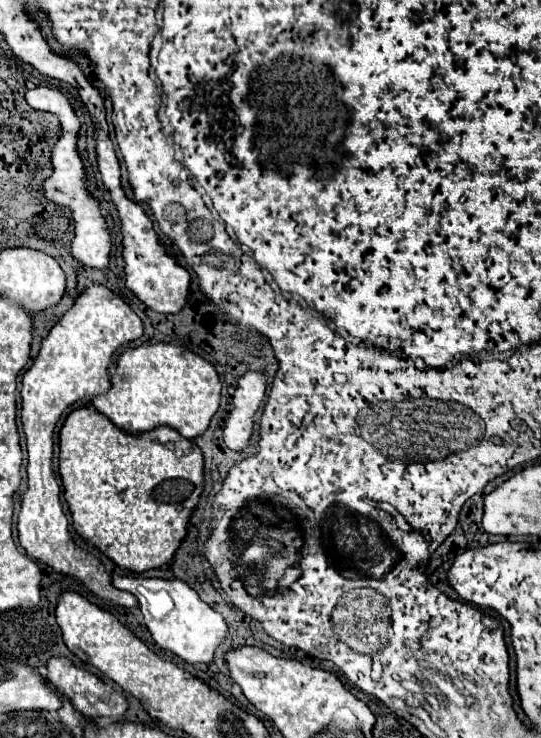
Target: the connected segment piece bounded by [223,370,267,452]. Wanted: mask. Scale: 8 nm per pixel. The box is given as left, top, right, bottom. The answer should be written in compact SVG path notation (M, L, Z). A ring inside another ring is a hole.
M251 370L239 378L239 386L233 394L233 410L223 428L223 440L229 450L243 452L251 446L253 418L265 398L267 376L263 370Z

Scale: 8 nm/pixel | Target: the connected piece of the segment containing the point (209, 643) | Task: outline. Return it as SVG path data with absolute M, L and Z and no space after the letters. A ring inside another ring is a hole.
M111 574L111 580L113 580L113 586L119 588L119 590L127 590L131 592L137 600L139 600L139 608L143 612L143 618L145 618L145 626L149 628L153 640L173 652L175 656L183 658L185 662L189 664L209 664L213 662L213 654L215 654L215 648L225 640L227 636L227 624L223 620L223 616L219 612L215 612L207 602L203 602L199 598L199 594L189 586L185 584L183 580L177 580L177 578L169 578L169 580L163 580L163 578L143 578L143 576L119 576L119 574ZM139 586L145 586L149 590L167 590L169 596L173 598L173 610L163 616L163 618L153 618L151 612L147 610L147 602L145 598L139 594Z

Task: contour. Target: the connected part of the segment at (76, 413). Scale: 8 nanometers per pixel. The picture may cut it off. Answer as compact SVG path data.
M83 406L83 408L77 408L73 410L67 418L65 418L65 424L61 428L61 434L59 434L59 444L61 444L61 456L59 456L59 474L61 474L61 482L63 482L63 496L69 504L69 510L71 510L71 516L73 516L73 526L75 530L85 538L89 540L93 546L97 546L107 558L111 558L117 566L121 568L127 568L131 572L145 572L145 570L151 570L151 568L159 568L167 562L173 560L177 548L181 546L181 542L187 538L187 524L191 520L191 514L193 510L197 508L199 504L199 498L203 494L203 488L205 488L205 476L203 476L203 454L199 450L199 446L193 442L193 440L187 440L185 436L181 436L177 430L169 428L169 426L157 426L149 432L139 432L139 434L129 434L129 432L123 432L121 428L113 426L101 412L97 412L93 406Z

